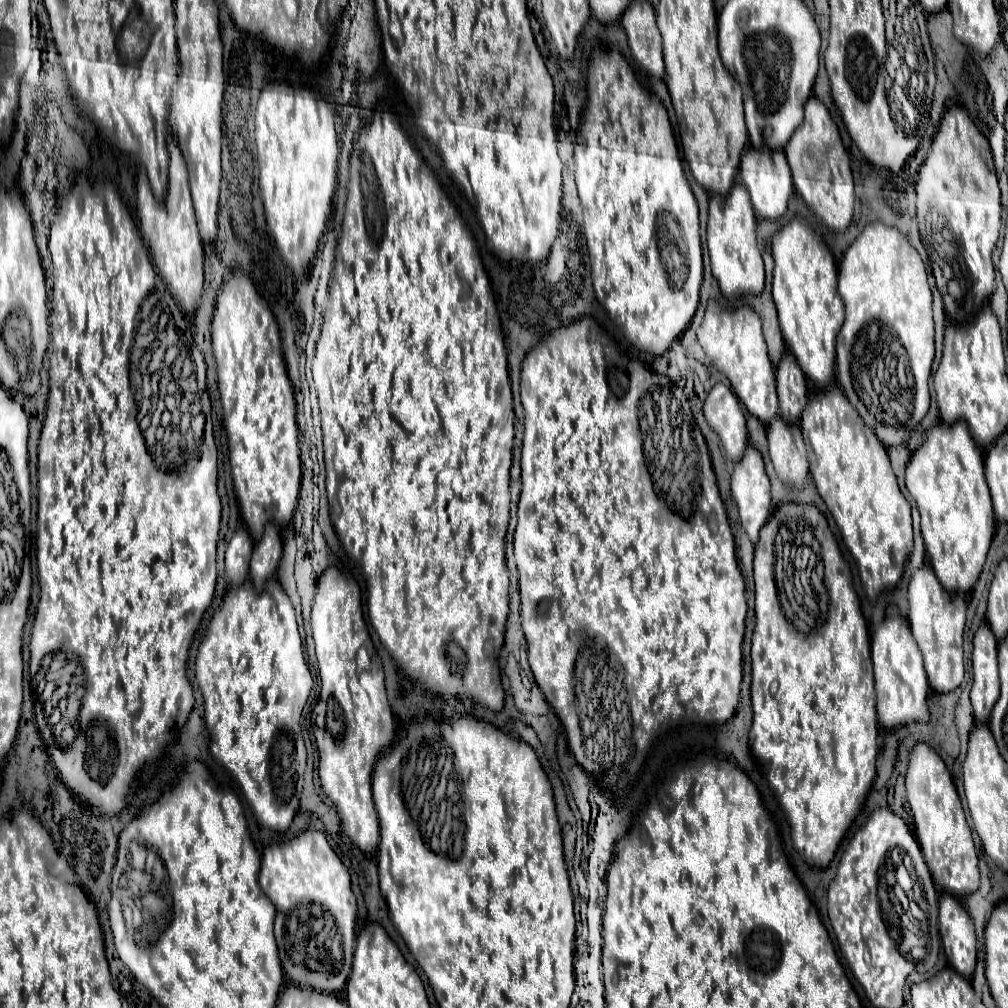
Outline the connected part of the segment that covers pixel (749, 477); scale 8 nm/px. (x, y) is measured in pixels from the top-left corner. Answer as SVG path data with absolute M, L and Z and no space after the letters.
M748 445L742 459L734 465L732 491L740 511L740 521L756 543L760 529L772 515L772 499L764 459L754 445Z

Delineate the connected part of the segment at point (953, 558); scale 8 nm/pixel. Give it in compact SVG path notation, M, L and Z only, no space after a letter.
M938 423L926 431L926 441L914 451L908 463L906 487L918 505L928 561L932 563L938 581L948 593L968 593L982 573L986 553L996 531L996 515L992 511L992 499L984 479L984 457L976 443L972 443L966 423L956 423L952 427Z

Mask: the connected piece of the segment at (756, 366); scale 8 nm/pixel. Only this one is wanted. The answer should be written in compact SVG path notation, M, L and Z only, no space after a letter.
M710 301L706 315L698 329L698 341L708 361L730 381L734 393L746 405L746 409L762 423L770 423L778 413L774 367L768 357L768 347L762 335L762 323L752 307L740 311L724 311L716 301Z

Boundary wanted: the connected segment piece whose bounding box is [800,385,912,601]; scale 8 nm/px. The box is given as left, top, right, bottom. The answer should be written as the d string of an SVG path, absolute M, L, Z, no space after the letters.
M838 385L808 397L800 427L808 447L810 473L816 489L834 515L844 545L858 563L868 599L876 601L882 589L896 587L906 557L912 551L910 505L898 489L888 453L876 433L860 421L858 411L848 403L848 397Z

